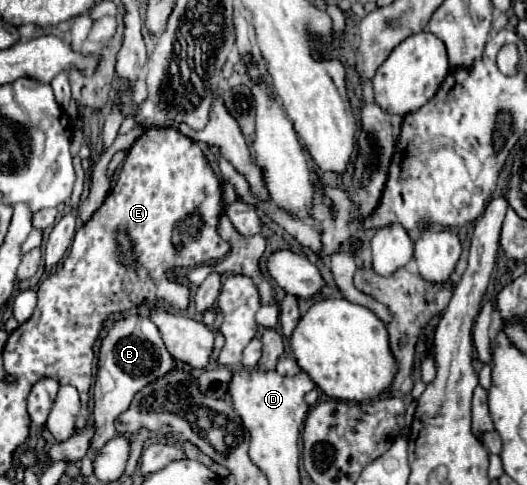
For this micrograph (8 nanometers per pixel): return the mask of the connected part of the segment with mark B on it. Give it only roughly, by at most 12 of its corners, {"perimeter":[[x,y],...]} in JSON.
{"perimeter":[[112,325],[98,353],[94,455],[134,393],[174,369],[158,327]]}

